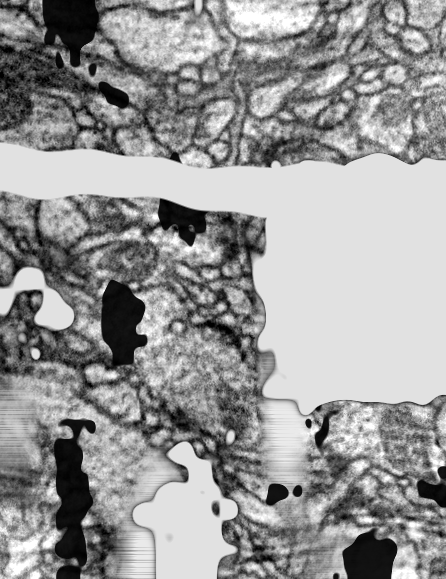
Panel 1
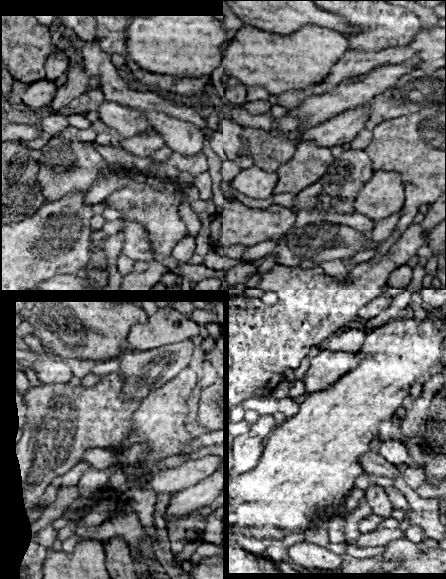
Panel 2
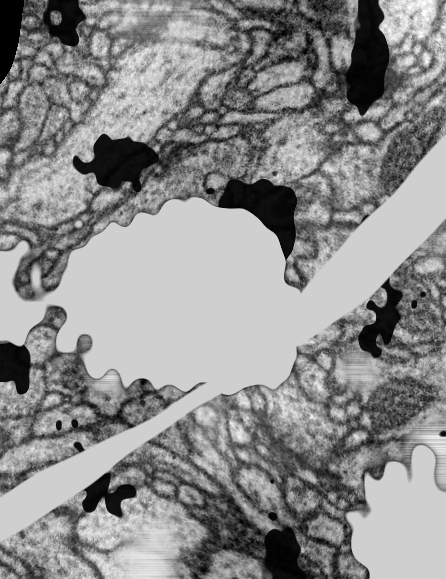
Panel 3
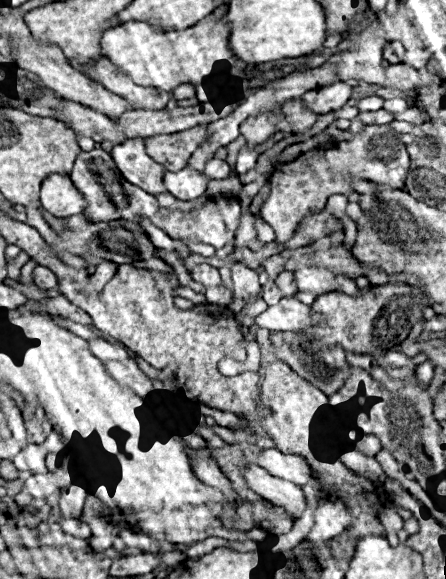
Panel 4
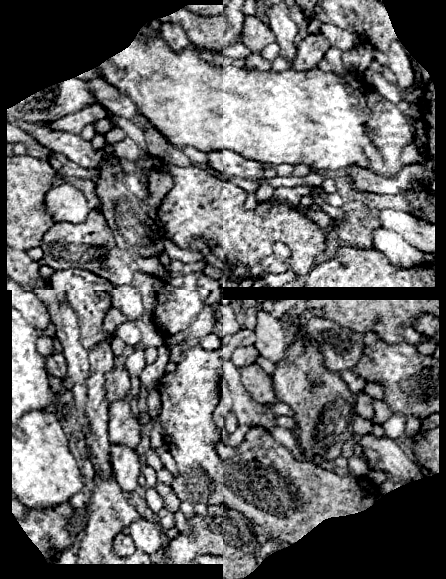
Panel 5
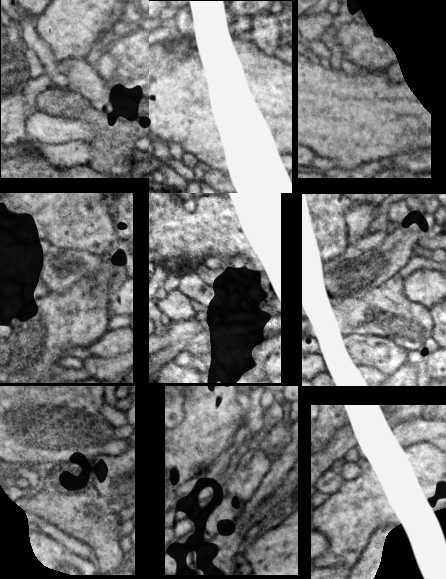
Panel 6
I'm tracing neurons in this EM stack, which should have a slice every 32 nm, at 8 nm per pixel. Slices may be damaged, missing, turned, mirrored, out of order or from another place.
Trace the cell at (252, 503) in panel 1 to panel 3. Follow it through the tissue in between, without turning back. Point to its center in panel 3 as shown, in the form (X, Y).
(289, 71)

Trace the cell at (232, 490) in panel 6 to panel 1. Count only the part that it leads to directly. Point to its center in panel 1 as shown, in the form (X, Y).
(306, 113)

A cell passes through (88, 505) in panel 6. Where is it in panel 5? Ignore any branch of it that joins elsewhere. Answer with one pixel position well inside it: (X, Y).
(223, 550)

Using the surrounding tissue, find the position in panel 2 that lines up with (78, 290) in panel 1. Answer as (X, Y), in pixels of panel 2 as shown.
(362, 265)

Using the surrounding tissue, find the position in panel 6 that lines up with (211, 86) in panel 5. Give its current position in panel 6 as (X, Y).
(345, 96)

